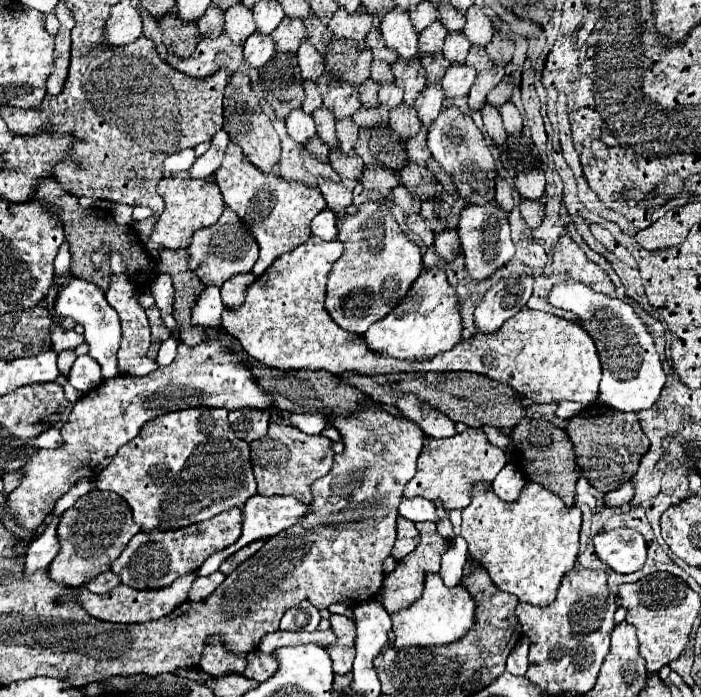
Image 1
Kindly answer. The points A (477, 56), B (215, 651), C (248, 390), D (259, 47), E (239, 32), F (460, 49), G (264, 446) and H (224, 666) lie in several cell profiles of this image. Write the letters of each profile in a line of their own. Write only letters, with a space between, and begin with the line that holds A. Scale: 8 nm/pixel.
A
B H
C
D
E
F
G

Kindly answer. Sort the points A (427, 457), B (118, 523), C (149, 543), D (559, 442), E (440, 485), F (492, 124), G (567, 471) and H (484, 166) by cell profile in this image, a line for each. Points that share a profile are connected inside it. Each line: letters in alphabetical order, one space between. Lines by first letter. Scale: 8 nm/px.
A E
B
C
D G
F
H

